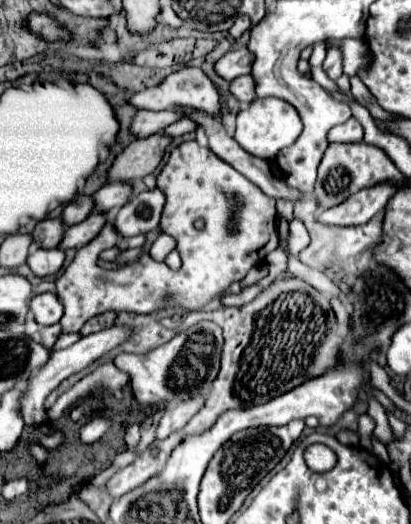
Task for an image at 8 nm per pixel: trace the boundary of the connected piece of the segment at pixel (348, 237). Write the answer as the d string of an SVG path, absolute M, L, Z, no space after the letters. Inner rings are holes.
M306 195L302 199L298 199L298 203L294 203L294 217L302 219L312 241L310 245L300 253L300 261L308 267L320 269L320 271L336 271L342 275L362 275L368 265L372 263L372 247L380 243L382 239L382 219L384 213L374 215L366 225L358 225L358 227L326 227L322 223L316 223L316 203L312 199L312 195Z

